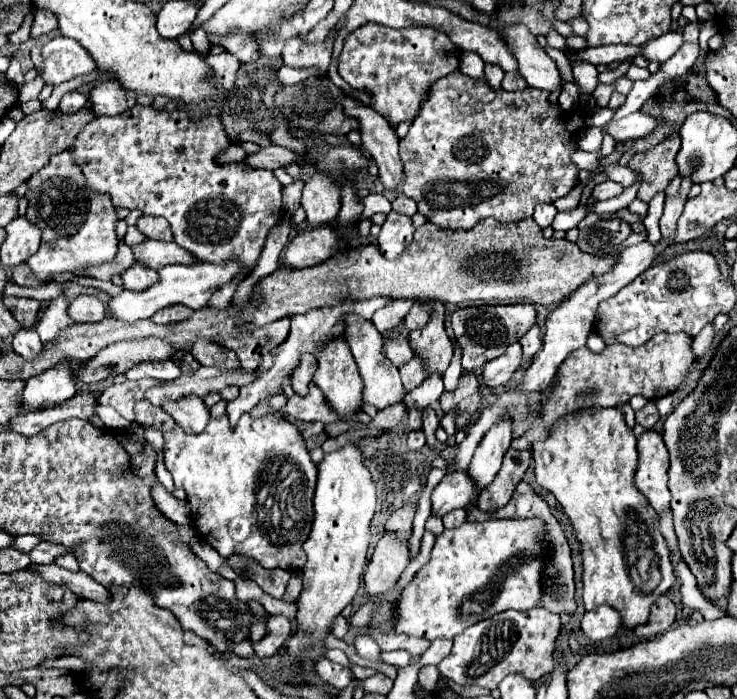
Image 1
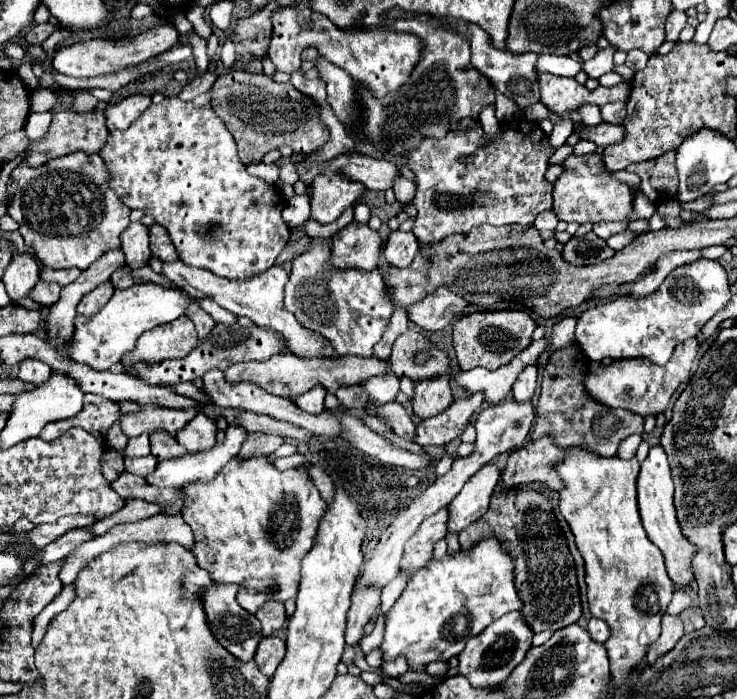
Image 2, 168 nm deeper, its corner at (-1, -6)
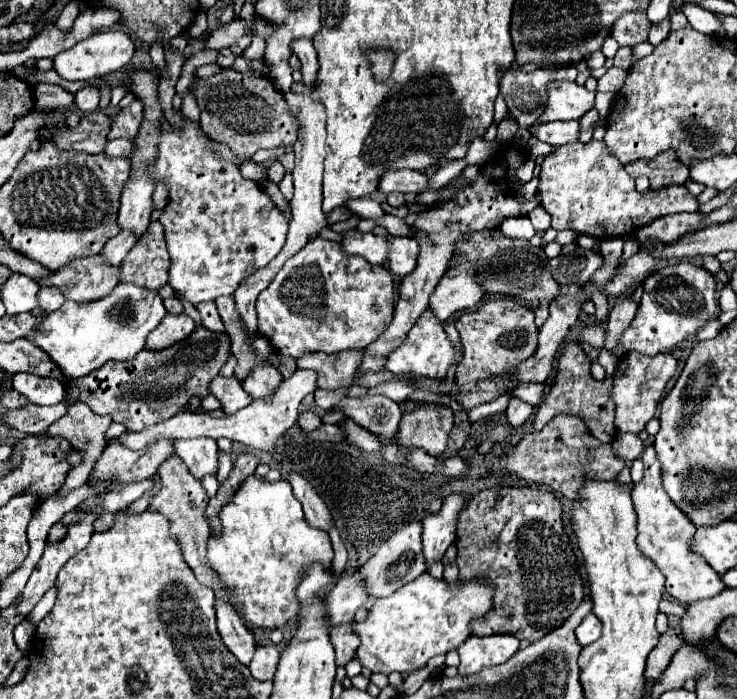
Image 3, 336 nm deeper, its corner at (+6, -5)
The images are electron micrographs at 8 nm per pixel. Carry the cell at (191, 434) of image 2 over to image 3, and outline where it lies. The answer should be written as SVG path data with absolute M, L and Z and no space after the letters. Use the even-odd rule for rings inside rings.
M181 439L175 441L175 451L197 481L201 481L205 475L215 475L219 469L217 443L213 439Z

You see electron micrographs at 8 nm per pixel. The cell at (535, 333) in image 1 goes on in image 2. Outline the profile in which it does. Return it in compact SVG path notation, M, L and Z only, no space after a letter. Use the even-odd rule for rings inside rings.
M530 364L520 372L520 376L512 388L512 396L514 396L514 400L520 400L520 402L526 398L534 398L534 388L536 388L536 366Z

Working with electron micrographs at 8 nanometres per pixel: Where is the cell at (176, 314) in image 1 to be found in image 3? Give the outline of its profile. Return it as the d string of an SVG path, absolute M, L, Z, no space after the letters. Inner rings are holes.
M181 313L181 315L165 315L161 325L153 333L149 333L145 347L153 349L153 351L165 349L165 347L189 337L193 333L193 329L195 329L195 323L185 313Z

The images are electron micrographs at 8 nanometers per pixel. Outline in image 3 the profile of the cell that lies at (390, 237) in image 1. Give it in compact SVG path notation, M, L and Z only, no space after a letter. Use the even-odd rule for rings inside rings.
M391 237L391 253L389 253L389 271L395 275L409 275L419 257L419 243L415 239Z

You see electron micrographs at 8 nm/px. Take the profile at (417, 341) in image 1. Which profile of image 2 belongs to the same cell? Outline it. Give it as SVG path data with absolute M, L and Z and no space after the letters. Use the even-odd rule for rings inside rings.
M448 374L414 382L412 408L416 416L420 418L436 416L442 410L446 410L450 404L452 404L452 392L448 384Z

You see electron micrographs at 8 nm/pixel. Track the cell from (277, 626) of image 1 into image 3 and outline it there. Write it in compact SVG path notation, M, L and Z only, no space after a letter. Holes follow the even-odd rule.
M263 645L263 647L257 647L257 651L249 663L249 671L257 681L273 681L275 671L277 671L277 663L279 663L277 647Z

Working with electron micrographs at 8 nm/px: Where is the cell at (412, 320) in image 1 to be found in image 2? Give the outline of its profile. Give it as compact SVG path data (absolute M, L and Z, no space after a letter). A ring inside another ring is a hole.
M440 288L434 296L424 298L424 302L410 306L408 318L422 330L436 332L452 324L452 320L460 316L466 306L468 304L460 296L452 294L448 288Z

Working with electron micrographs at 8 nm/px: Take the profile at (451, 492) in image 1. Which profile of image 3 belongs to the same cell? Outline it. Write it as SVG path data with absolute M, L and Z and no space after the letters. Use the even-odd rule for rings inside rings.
M419 521L405 523L403 529L397 531L385 543L381 543L377 553L359 569L359 575L361 575L365 589L371 597L375 597L375 599L389 597L399 587L413 581L421 573L425 573L425 561L421 559L421 539L419 539L419 535L421 535L421 523Z

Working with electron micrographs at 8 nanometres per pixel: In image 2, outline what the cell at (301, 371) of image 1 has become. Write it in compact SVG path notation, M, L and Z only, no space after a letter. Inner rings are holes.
M314 386L312 390L296 396L294 402L308 414L320 414L324 412L324 396L326 396L324 386Z

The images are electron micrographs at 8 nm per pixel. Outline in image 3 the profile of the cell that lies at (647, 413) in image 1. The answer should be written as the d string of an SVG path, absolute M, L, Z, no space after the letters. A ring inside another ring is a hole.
M571 341L565 345L561 357L559 357L559 371L557 371L557 377L555 377L555 383L551 385L545 401L537 407L537 413L535 413L535 419L533 419L533 427L535 431L541 431L555 415L559 413L567 413L567 415L577 415L581 417L589 431L593 433L593 437L597 437L599 441L603 443L611 443L617 435L617 429L613 425L615 421L615 405L613 405L613 399L611 399L611 387L613 387L613 373L617 369L617 357L609 357L607 351L601 351L601 357L599 357L599 363L603 365L605 369L605 381L595 381L591 377L591 361L587 359L587 355L583 353L583 349Z

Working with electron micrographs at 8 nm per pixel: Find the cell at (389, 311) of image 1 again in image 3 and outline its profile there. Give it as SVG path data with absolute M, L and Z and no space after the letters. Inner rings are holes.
M355 349L355 351L341 351L337 355L307 353L305 357L301 357L297 367L317 369L319 387L333 391L333 389L351 387L359 363L361 363L361 349Z

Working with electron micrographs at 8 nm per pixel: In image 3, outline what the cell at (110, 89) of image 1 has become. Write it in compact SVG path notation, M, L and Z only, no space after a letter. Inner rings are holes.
M135 99L129 107L121 109L121 113L113 119L109 139L135 139L139 125L143 117L143 105L139 99Z

